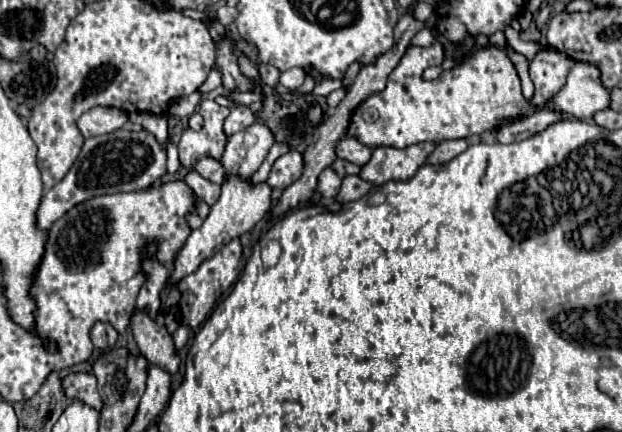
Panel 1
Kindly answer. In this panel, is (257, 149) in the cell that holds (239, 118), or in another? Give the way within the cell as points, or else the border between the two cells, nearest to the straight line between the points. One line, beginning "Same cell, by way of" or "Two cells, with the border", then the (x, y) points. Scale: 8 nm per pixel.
Two cells, with the border (228, 136), (245, 130), (245, 128), (248, 128), (256, 121)

